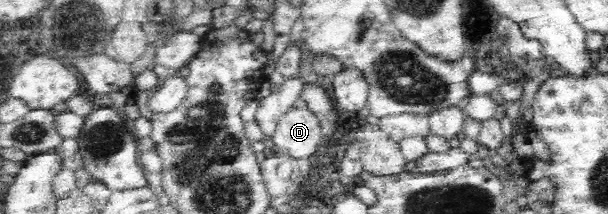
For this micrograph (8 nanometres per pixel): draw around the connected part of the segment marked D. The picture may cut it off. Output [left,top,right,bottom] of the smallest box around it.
[270,107,324,162]

